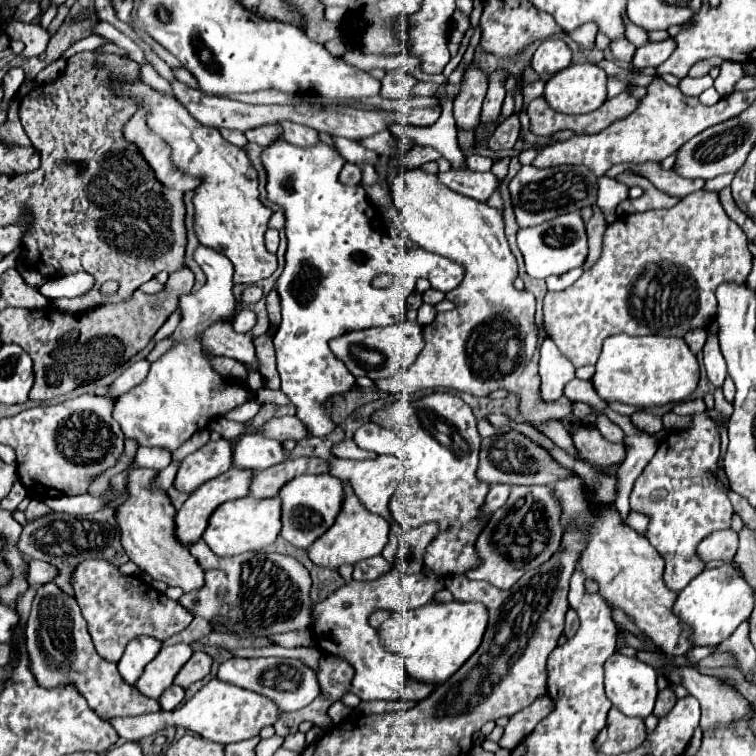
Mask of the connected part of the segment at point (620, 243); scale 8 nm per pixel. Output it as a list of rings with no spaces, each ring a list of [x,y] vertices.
[[[695,191],[687,197],[683,197],[675,207],[671,209],[653,209],[653,211],[643,211],[643,213],[631,213],[631,215],[623,215],[619,217],[615,223],[611,223],[603,235],[603,249],[601,249],[601,257],[595,261],[595,265],[591,269],[587,269],[571,287],[567,287],[565,291],[549,291],[545,295],[543,301],[543,327],[545,333],[553,339],[553,343],[559,347],[559,351],[569,357],[575,368],[586,365],[595,365],[599,355],[601,355],[603,341],[611,335],[617,333],[627,333],[627,335],[663,335],[663,337],[683,337],[687,331],[693,331],[697,327],[707,327],[709,323],[715,321],[717,315],[717,297],[715,297],[715,289],[725,283],[725,281],[733,281],[737,285],[745,285],[747,277],[751,273],[753,267],[753,255],[749,251],[749,241],[745,237],[745,233],[739,229],[739,225],[735,221],[729,221],[729,215],[725,213],[725,209],[721,209],[721,201],[719,201],[719,193],[717,191]]]

